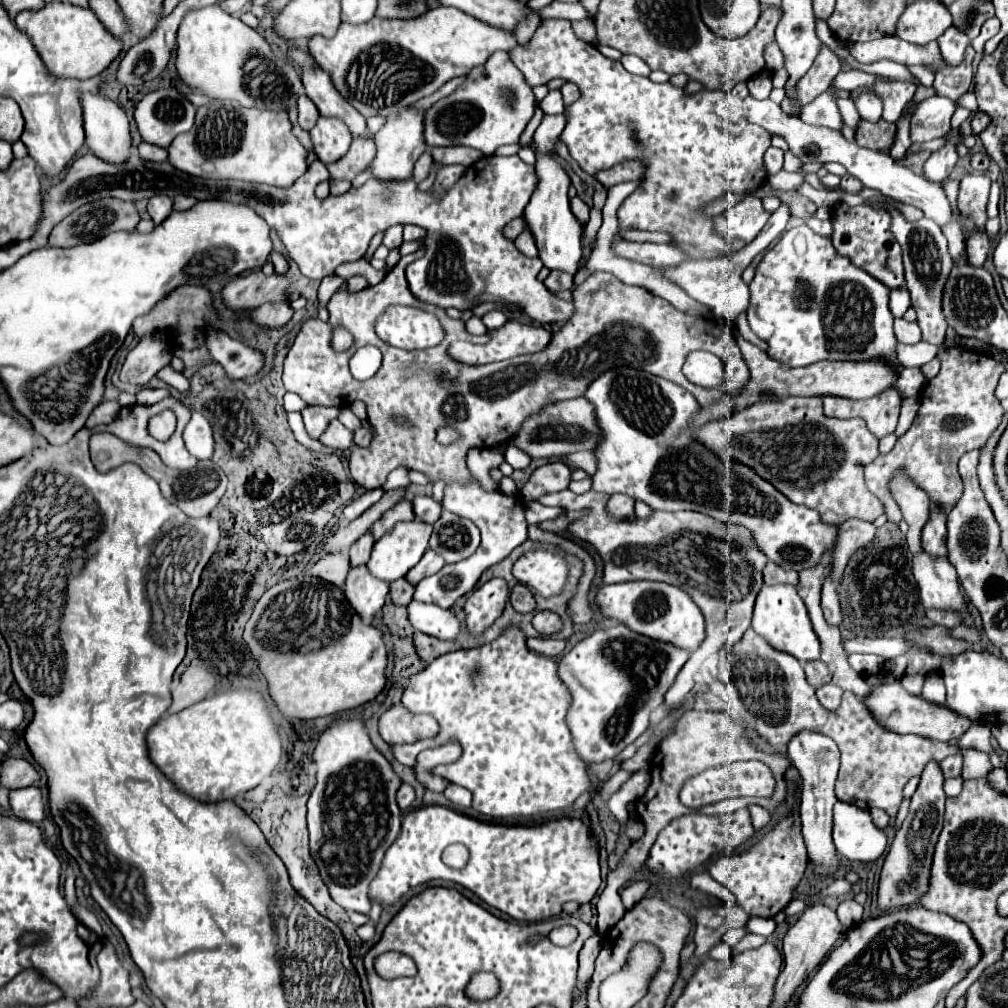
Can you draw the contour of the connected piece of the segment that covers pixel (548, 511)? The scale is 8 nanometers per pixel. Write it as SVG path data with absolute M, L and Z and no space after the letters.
M528 501L528 503L524 503L524 513L526 513L526 521L530 525L534 525L534 523L542 523L546 519L554 519L554 517L562 515L564 509L562 507L546 507L538 501Z

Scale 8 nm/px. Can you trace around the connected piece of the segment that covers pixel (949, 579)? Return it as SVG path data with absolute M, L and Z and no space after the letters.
M920 551L912 557L912 571L914 579L918 581L920 599L924 607L962 611L964 625L974 625L974 619L966 611L954 567L946 557Z

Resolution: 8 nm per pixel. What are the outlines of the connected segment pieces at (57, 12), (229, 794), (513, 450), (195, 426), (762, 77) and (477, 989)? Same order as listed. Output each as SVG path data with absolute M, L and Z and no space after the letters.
M68 1L48 3L40 11L22 11L16 15L14 23L30 37L48 73L60 79L84 81L98 77L122 51L122 43L102 27L92 9L78 9Z
M232 689L176 713L164 715L146 737L150 761L170 779L178 791L202 803L234 799L262 783L280 757L282 745L268 707L258 691Z
M508 445L504 455L506 455L506 463L510 463L512 469L526 469L532 461L532 457L528 453L524 453L522 449L518 449L516 445Z
M192 411L192 419L184 429L184 443L186 449L196 459L210 459L214 453L214 439L210 423L202 417L202 413Z
M762 71L762 73L754 75L748 81L748 91L756 99L768 99L768 95L772 91L772 73L770 71Z
M478 973L468 985L468 993L476 999L490 999L496 991L498 991L498 981L490 973Z

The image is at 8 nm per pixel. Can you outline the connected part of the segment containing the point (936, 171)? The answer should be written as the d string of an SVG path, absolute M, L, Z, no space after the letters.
M950 139L946 143L946 147L942 147L940 151L934 151L928 161L924 163L924 179L930 183L944 183L950 177L950 171L954 169L956 161L958 161L958 153L956 153L956 143L960 143L958 139Z

